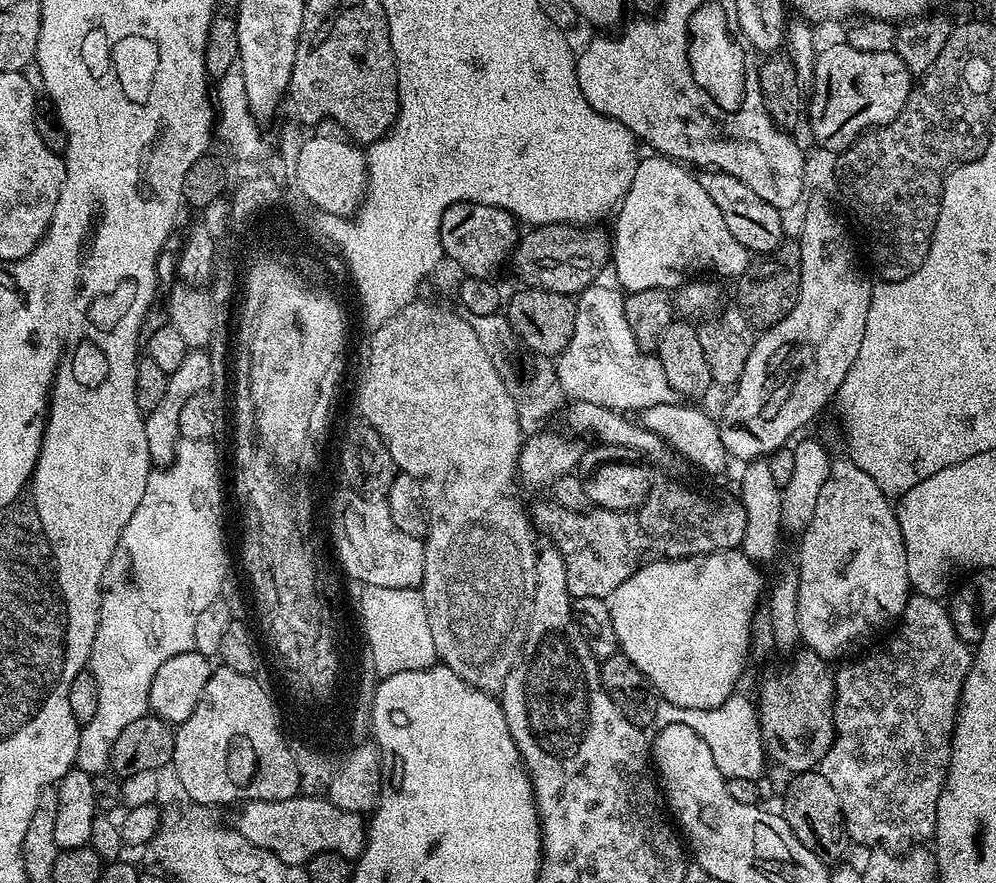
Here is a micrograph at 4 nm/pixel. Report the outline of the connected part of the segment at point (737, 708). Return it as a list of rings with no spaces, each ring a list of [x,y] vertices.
[[[743,691],[732,693],[722,706],[698,710],[686,706],[674,706],[667,702],[656,705],[657,729],[665,728],[671,724],[678,726],[690,726],[706,746],[710,746],[710,754],[714,754],[714,766],[718,766],[720,773],[727,779],[748,778],[756,781],[765,775],[764,760],[766,761],[766,749],[764,739],[760,734],[760,714],[757,705],[748,696],[743,696]]]

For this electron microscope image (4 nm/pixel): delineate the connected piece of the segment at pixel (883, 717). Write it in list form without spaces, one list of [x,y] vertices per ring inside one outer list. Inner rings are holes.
[[[909,595],[908,605],[898,621],[900,629],[896,637],[885,646],[881,652],[868,656],[865,660],[856,660],[845,668],[837,667],[834,675],[836,678],[836,702],[832,709],[832,716],[836,719],[836,736],[832,739],[830,750],[820,759],[818,771],[825,776],[827,782],[834,788],[841,804],[843,826],[849,841],[867,846],[894,846],[892,844],[908,844],[911,840],[931,841],[936,835],[936,811],[938,798],[944,788],[944,779],[948,776],[948,763],[952,753],[952,735],[956,725],[956,711],[960,709],[960,695],[964,689],[964,680],[972,668],[973,649],[965,644],[952,625],[948,616],[948,609],[935,596]]]

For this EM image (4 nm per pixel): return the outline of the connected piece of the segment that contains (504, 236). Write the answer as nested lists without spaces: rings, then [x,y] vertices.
[[[465,202],[455,204],[442,214],[440,223],[440,241],[445,257],[458,262],[465,274],[487,277],[500,263],[507,261],[516,249],[518,239],[518,221],[505,208],[495,208],[489,204]]]

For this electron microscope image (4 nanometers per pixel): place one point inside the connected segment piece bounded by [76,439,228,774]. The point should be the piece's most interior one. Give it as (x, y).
(170, 563)

